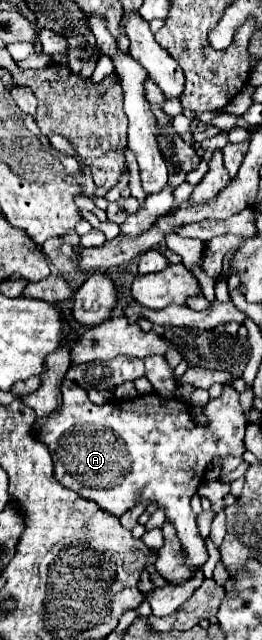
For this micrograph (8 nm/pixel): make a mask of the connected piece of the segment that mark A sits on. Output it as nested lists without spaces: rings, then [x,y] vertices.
[[[65,379],[61,383],[61,397],[63,403],[59,409],[55,409],[49,417],[37,421],[33,425],[33,435],[43,441],[53,457],[53,477],[67,489],[77,491],[83,499],[97,503],[103,511],[107,511],[113,517],[121,517],[125,511],[135,507],[139,501],[143,503],[157,503],[165,509],[165,517],[173,523],[177,531],[177,539],[181,541],[181,551],[185,553],[185,565],[193,571],[199,571],[209,555],[203,543],[203,537],[197,531],[195,525],[195,513],[189,507],[191,497],[197,493],[199,485],[205,481],[205,469],[211,463],[213,457],[225,457],[235,455],[241,457],[245,453],[243,437],[245,437],[245,417],[239,403],[239,393],[225,385],[219,399],[213,399],[205,405],[205,415],[209,417],[209,427],[201,427],[193,421],[191,411],[185,403],[177,399],[163,399],[155,393],[141,395],[135,399],[123,399],[123,401],[109,401],[105,405],[95,405],[89,401],[87,391],[75,385],[73,381]]]

